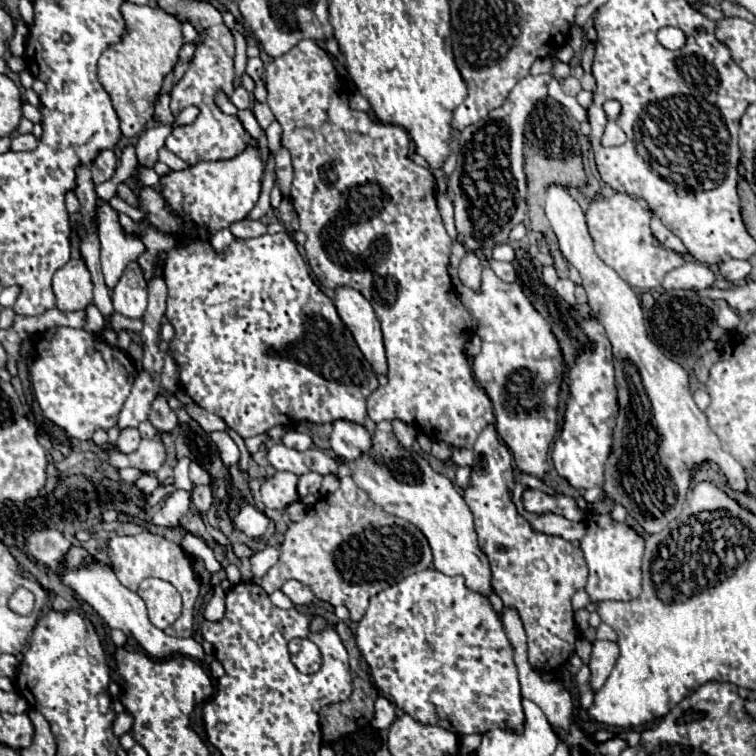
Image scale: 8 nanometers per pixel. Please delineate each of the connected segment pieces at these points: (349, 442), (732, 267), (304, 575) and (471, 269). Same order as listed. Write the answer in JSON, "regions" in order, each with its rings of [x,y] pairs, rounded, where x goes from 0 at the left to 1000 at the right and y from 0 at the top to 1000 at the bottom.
{"regions":[[[[444,556],[439,563],[442,569],[437,577],[437,590],[452,608],[458,611],[474,608],[479,601],[489,595],[492,579],[481,563],[458,556]]],[[[963,344],[963,347],[952,349],[952,360],[960,370],[976,373],[992,362],[992,347],[989,344]]],[[[458,630],[450,632],[450,646],[437,653],[426,656],[415,669],[407,672],[405,683],[397,690],[389,690],[376,704],[373,733],[370,741],[349,759],[347,778],[360,786],[370,780],[378,767],[394,767],[413,778],[418,791],[439,799],[439,802],[458,802],[463,807],[463,820],[476,823],[481,810],[487,807],[487,794],[505,783],[508,778],[526,772],[542,759],[558,757],[571,749],[571,730],[561,706],[545,696],[542,690],[508,677],[500,667],[492,667],[489,656],[471,643],[471,638]]],[[[616,331],[616,336],[608,344],[608,352],[606,352],[606,368],[616,378],[632,384],[635,381],[635,360],[638,360],[638,344],[632,341],[630,333]]]]}

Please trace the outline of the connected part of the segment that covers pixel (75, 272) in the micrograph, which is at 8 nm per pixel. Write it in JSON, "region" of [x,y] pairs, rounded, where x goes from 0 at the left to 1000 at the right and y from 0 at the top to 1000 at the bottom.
{"region":[[[108,341],[93,344],[71,362],[69,381],[74,389],[74,405],[79,410],[106,410],[122,399],[122,368]]]}

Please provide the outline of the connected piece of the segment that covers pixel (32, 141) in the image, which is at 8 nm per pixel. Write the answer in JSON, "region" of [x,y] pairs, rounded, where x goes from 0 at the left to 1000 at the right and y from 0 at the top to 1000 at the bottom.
{"region":[[[19,177],[16,180],[16,193],[13,198],[19,201],[32,201],[32,198],[45,198],[50,190],[45,177]]]}

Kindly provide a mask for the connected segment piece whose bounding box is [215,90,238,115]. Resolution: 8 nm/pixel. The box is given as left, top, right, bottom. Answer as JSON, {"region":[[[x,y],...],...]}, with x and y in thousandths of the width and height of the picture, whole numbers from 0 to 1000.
{"region":[[[287,120],[284,126],[284,135],[295,149],[302,152],[312,152],[315,144],[302,132],[295,120]]]}

